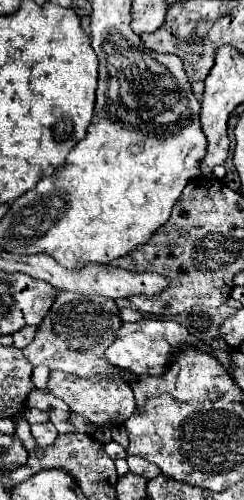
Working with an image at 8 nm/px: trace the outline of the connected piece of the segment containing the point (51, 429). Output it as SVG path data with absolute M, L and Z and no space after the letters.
M50 421L31 425L31 431L33 431L33 437L40 447L51 445L58 435L56 427Z

